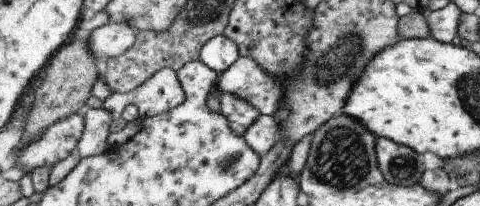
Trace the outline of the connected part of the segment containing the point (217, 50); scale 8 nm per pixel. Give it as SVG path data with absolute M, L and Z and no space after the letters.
M226 35L214 37L201 50L201 60L218 74L226 72L240 57L238 45Z

